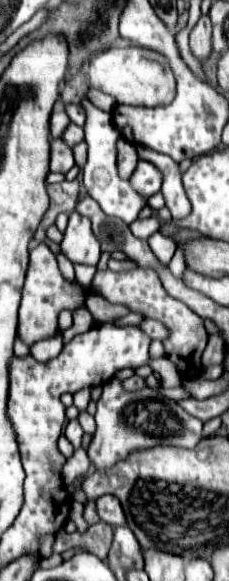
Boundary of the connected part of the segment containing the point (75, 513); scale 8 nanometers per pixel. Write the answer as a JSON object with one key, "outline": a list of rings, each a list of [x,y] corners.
{"outline":[[[72,502],[72,510],[70,510],[69,518],[72,518],[74,522],[76,522],[76,526],[78,526],[78,532],[84,532],[86,528],[88,528],[88,524],[84,522],[83,518],[83,510],[84,506],[80,504],[80,502]]]}

